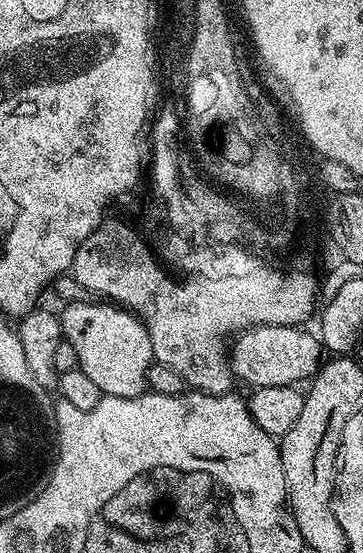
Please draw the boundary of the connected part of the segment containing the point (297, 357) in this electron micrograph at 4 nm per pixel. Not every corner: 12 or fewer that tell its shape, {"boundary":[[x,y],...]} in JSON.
{"boundary":[[254,326],[232,339],[229,368],[249,388],[308,383],[320,337]]}

